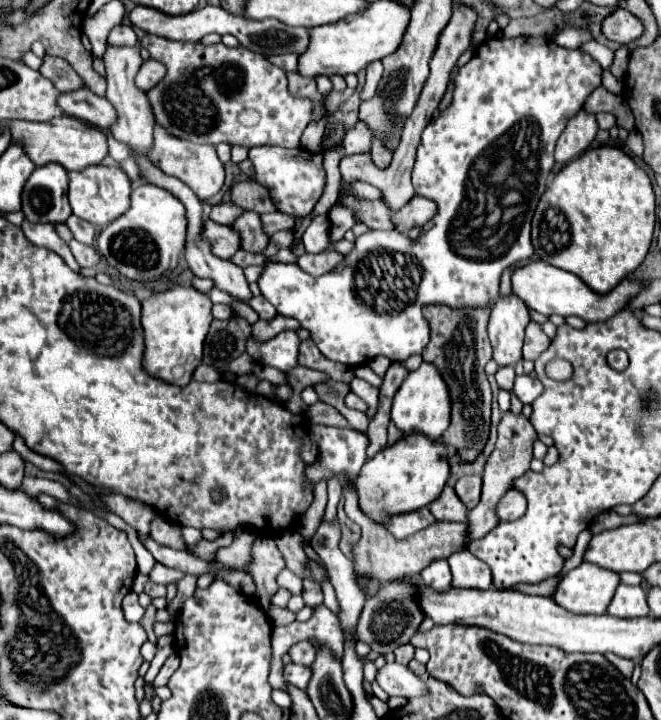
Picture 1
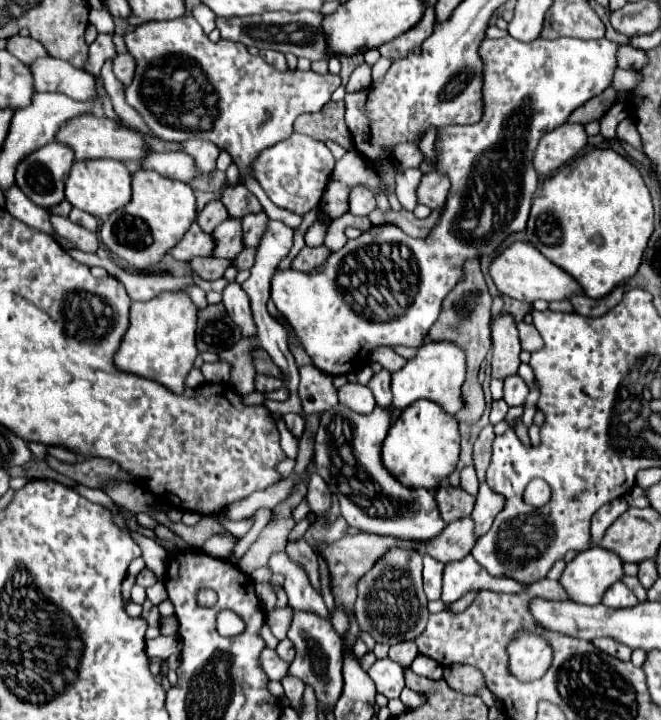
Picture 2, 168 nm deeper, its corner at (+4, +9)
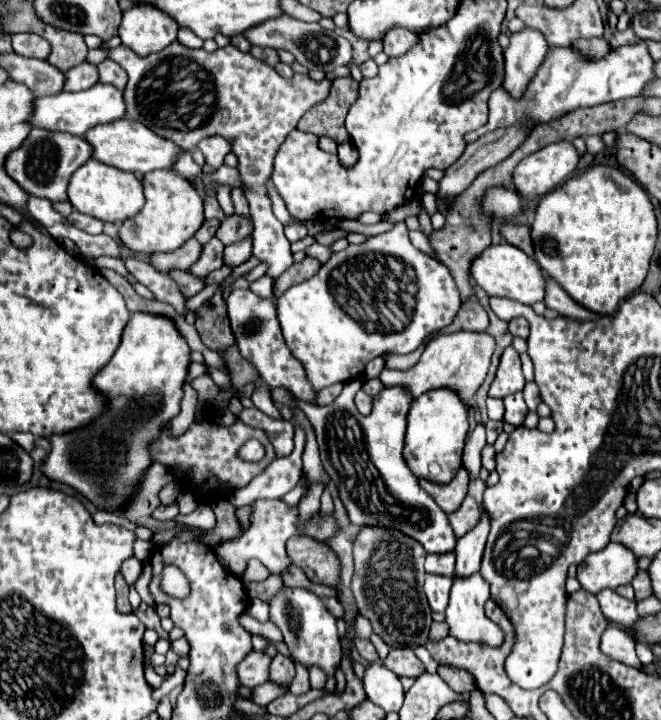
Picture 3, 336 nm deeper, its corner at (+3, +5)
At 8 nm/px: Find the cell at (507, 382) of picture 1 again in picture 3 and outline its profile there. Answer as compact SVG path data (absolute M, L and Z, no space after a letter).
M488 397L488 417L490 419L502 419L504 417L504 403L502 399L496 399L496 397Z

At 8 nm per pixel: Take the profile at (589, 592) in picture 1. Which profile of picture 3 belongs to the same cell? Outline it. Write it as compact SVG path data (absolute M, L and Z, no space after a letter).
M610 543L602 551L588 555L588 559L578 565L576 579L584 591L598 595L602 589L616 589L630 583L634 575L636 557L620 543Z

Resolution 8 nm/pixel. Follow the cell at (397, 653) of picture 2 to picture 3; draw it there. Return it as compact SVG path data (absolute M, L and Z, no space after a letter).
M390 649L384 665L398 677L418 677L424 671L424 665L412 649Z

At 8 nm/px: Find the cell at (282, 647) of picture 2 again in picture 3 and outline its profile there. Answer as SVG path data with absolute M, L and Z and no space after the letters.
M278 653L270 665L270 679L278 683L290 683L294 679L294 661Z

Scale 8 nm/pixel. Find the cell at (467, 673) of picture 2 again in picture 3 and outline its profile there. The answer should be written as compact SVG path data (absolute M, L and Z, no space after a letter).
M438 667L438 675L454 689L454 691L472 691L476 689L476 683L472 675L468 675L462 669L456 667Z

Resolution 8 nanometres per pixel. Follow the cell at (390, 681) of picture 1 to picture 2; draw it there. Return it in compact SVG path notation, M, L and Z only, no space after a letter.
M381 659L375 661L367 673L377 687L377 693L385 695L387 699L397 699L401 695L405 681L403 681L403 667L399 663L393 663L391 659Z

